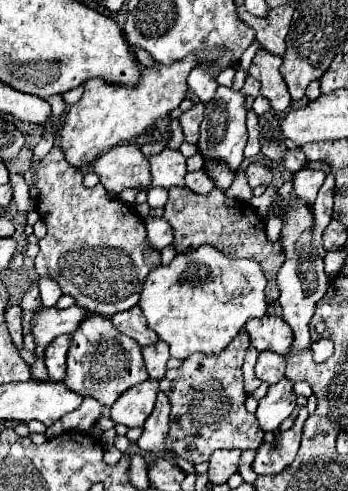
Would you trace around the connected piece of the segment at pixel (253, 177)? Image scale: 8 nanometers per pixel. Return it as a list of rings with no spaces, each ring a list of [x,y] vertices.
[[[251,163],[247,167],[247,177],[249,177],[249,185],[251,187],[259,187],[259,185],[269,185],[269,173],[271,169],[261,165],[261,163]]]

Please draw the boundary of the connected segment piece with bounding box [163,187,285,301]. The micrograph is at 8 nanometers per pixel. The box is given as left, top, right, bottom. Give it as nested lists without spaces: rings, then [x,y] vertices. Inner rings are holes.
[[[177,187],[177,189],[169,189],[169,201],[165,205],[163,217],[173,227],[175,249],[195,251],[197,247],[207,243],[207,245],[213,245],[215,249],[219,249],[225,257],[253,259],[261,265],[261,269],[267,277],[267,293],[265,293],[267,299],[275,301],[279,297],[275,275],[281,269],[281,265],[285,263],[283,249],[281,249],[279,241],[277,243],[267,241],[263,221],[259,219],[255,209],[251,209],[247,203],[225,197],[225,193],[217,187],[213,191],[209,191],[207,195],[197,195],[197,193],[189,191],[187,187]]]

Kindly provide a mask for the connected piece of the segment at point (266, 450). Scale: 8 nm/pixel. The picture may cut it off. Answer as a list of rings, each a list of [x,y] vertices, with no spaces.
[[[301,407],[295,425],[287,431],[279,431],[277,445],[263,443],[257,449],[257,457],[255,457],[255,463],[253,463],[253,471],[257,475],[277,475],[287,465],[293,463],[297,449],[299,449],[299,443],[301,443],[301,427],[303,427],[303,421],[307,417],[309,417],[307,407]]]

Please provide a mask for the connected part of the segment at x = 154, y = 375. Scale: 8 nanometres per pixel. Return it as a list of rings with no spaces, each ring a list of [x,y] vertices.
[[[159,341],[157,345],[143,347],[143,359],[145,359],[145,367],[147,367],[147,373],[149,373],[149,379],[159,381],[161,377],[165,377],[165,371],[167,371],[169,345]]]

